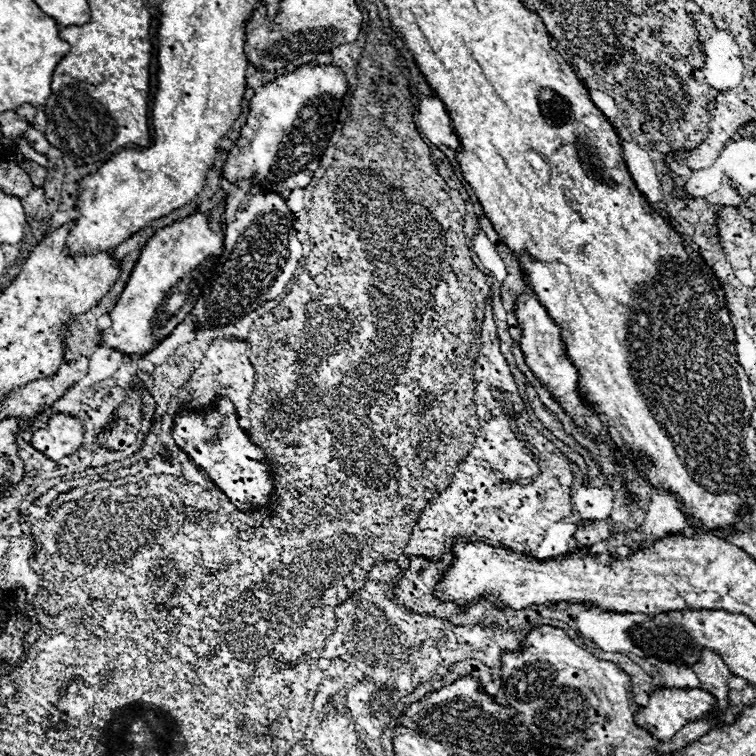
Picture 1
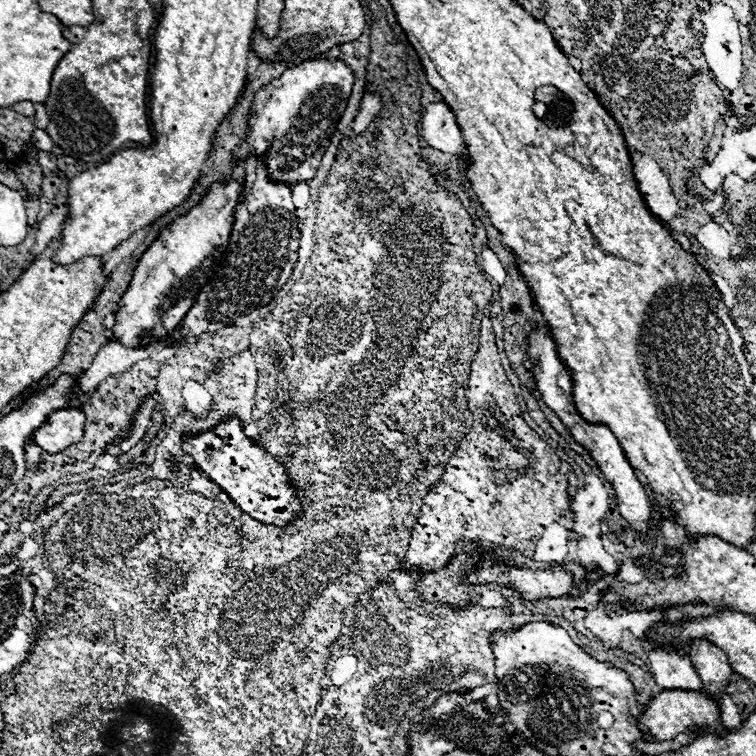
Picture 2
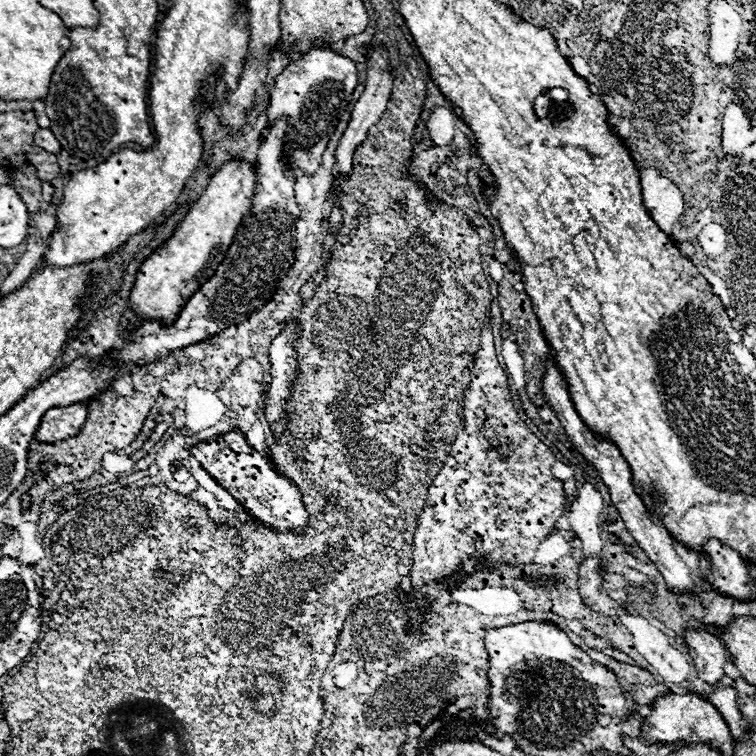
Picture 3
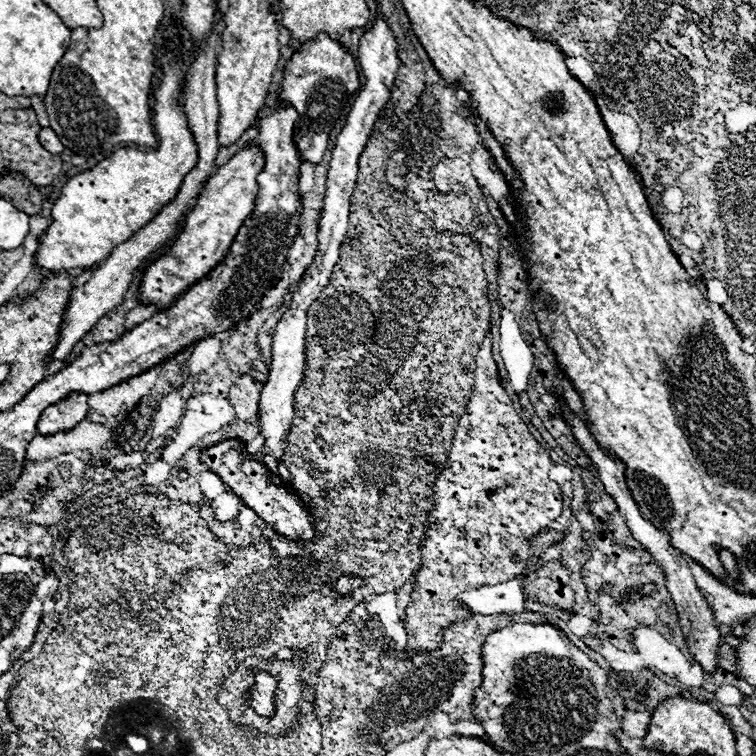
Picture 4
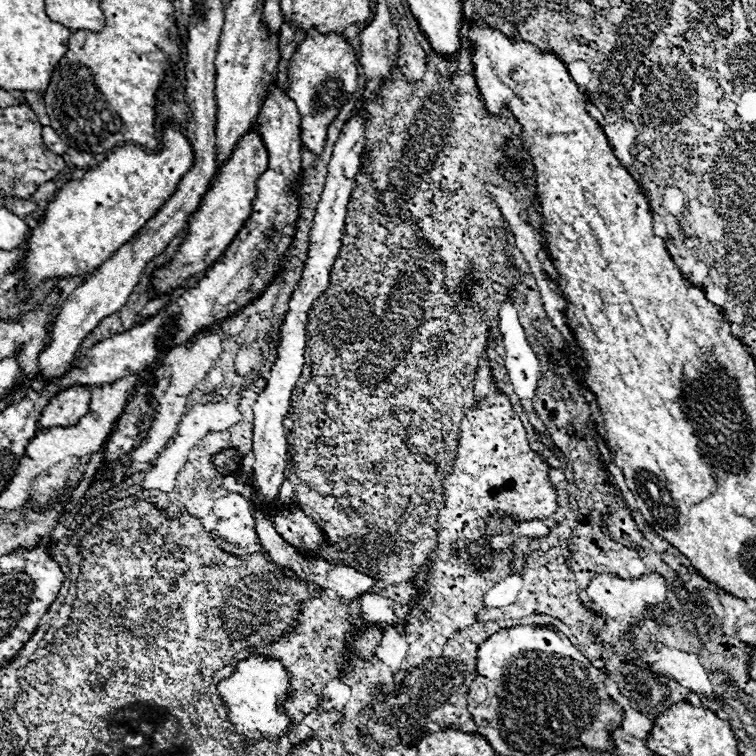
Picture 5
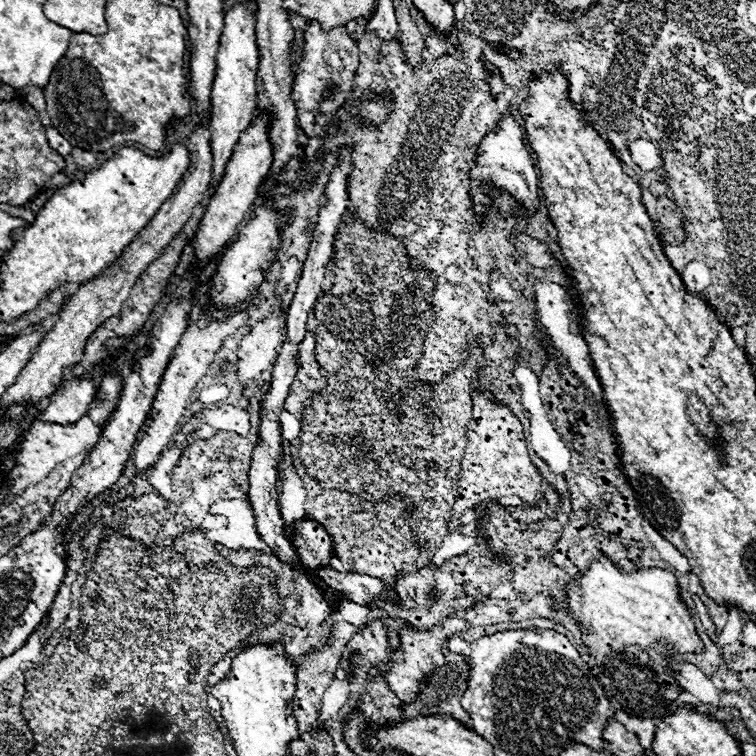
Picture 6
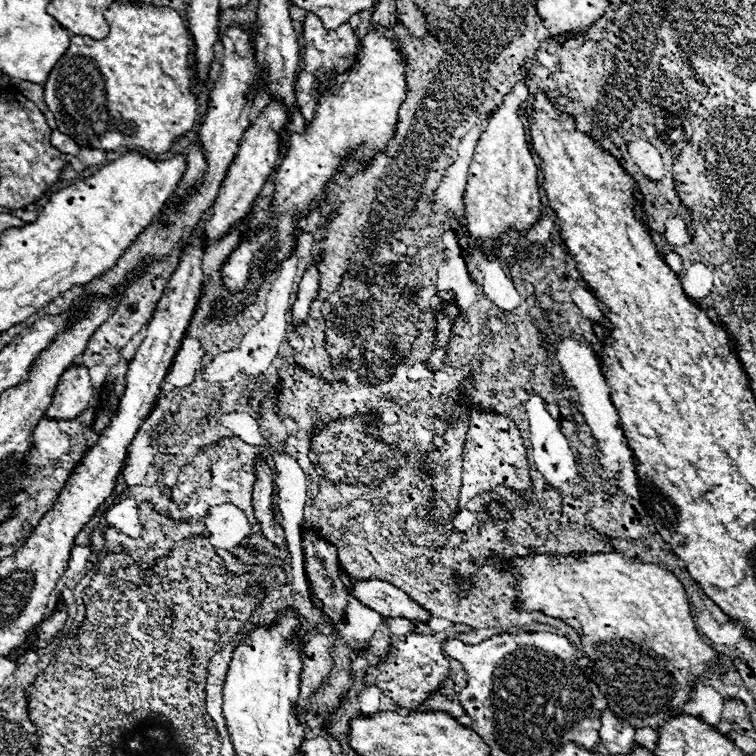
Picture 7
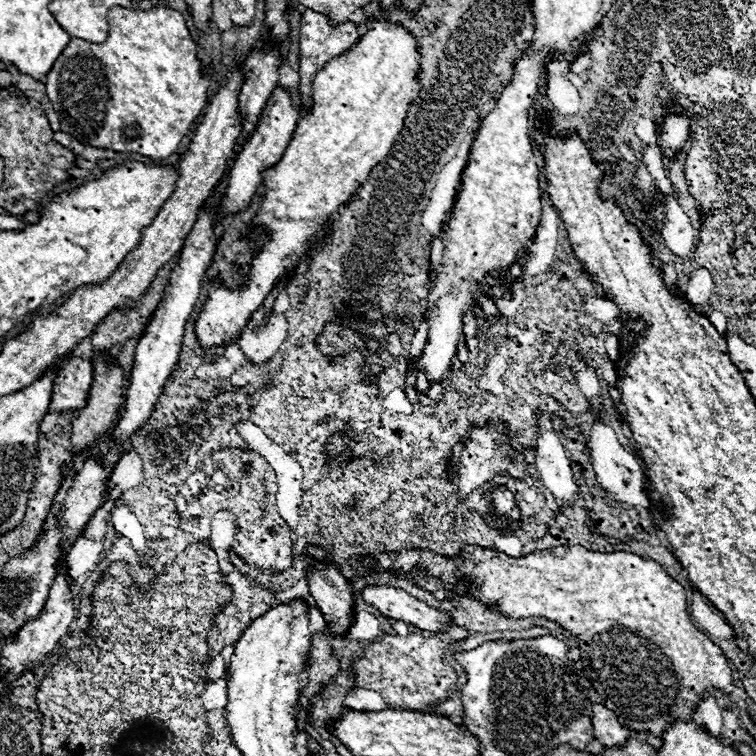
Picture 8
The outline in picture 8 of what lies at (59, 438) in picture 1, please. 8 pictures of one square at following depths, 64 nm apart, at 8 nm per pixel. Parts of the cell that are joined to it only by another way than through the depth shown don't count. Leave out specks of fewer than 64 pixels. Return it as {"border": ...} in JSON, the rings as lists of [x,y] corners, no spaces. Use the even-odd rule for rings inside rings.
{"border":[[[78,356],[66,358],[54,378],[50,410],[66,412],[70,408],[82,408],[86,404],[90,384],[92,384],[92,364]]]}

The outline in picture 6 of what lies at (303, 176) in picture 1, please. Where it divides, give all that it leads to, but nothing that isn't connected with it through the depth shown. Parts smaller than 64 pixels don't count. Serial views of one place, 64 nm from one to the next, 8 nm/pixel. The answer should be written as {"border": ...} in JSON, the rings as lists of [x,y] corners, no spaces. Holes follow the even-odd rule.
{"border":[[[310,20],[304,30],[304,50],[302,60],[296,68],[296,78],[292,86],[292,98],[298,108],[298,120],[308,138],[324,134],[330,116],[344,104],[352,92],[352,80],[358,68],[358,46],[346,28],[322,30],[320,22]]]}

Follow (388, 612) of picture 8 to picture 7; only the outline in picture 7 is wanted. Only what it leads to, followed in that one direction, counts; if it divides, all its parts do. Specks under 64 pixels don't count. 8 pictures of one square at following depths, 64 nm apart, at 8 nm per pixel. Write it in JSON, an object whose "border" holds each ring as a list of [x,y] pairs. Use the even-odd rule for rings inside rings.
{"border":[[[364,580],[354,582],[352,596],[356,596],[364,606],[376,610],[382,616],[400,616],[408,620],[416,620],[420,624],[430,622],[430,612],[408,598],[408,594],[384,580]]]}

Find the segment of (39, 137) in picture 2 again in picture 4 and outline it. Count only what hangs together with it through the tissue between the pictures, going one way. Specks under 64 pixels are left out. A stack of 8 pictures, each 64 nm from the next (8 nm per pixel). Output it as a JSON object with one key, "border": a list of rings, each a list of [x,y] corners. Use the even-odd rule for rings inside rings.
{"border":[[[42,128],[42,130],[38,132],[38,140],[40,140],[40,144],[42,144],[44,148],[48,148],[48,152],[52,152],[52,154],[60,154],[60,152],[64,150],[60,138],[56,136],[56,132],[54,132],[52,128]]]}

